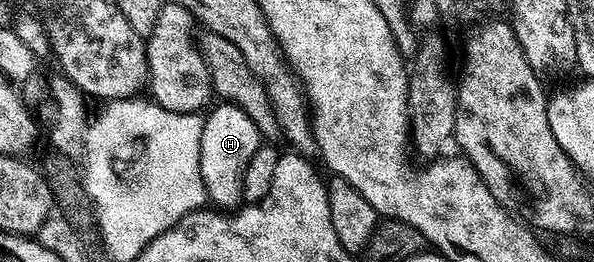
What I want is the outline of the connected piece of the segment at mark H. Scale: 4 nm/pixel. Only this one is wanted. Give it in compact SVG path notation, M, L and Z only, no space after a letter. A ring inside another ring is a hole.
M220 103L217 106L217 109L207 110L202 127L202 139L200 140L202 183L208 192L208 201L213 206L232 205L231 207L236 207L242 201L240 192L246 163L250 163L254 151L258 151L258 147L262 144L262 135L254 119L250 119L250 115L239 109L237 105Z

